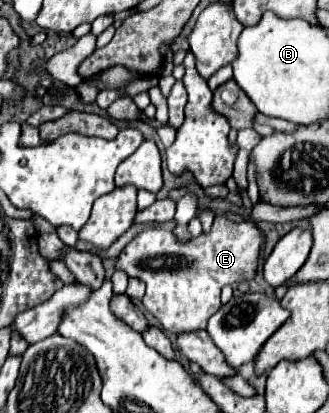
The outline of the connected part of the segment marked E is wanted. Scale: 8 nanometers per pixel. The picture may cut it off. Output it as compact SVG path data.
M215 217L211 233L203 233L181 245L169 231L145 229L133 237L115 261L115 269L145 283L145 309L163 325L165 331L181 335L207 327L211 315L221 309L219 293L225 285L249 281L255 277L259 249L265 235L253 223L233 223Z

